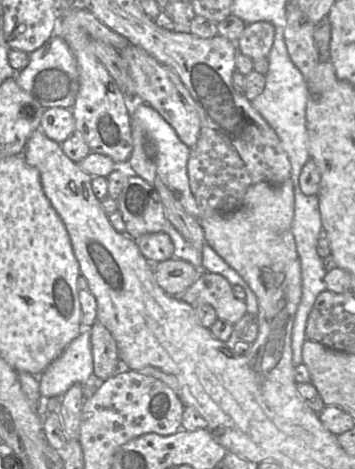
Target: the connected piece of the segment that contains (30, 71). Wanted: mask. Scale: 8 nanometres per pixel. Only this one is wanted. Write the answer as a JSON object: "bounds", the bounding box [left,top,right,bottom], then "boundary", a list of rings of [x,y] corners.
{"bounds":[16,35,79,109],"boundary":[[[52,35],[40,48],[29,54],[29,64],[16,72],[17,85],[44,109],[72,109],[79,91],[79,73],[75,57],[61,35]]]}

